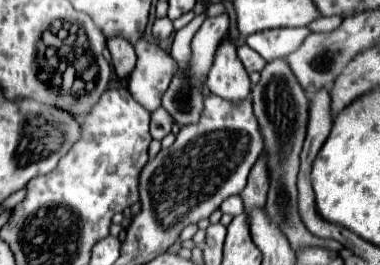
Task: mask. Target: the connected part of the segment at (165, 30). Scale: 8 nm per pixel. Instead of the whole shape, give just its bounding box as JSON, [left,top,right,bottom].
[151,17,173,41]

